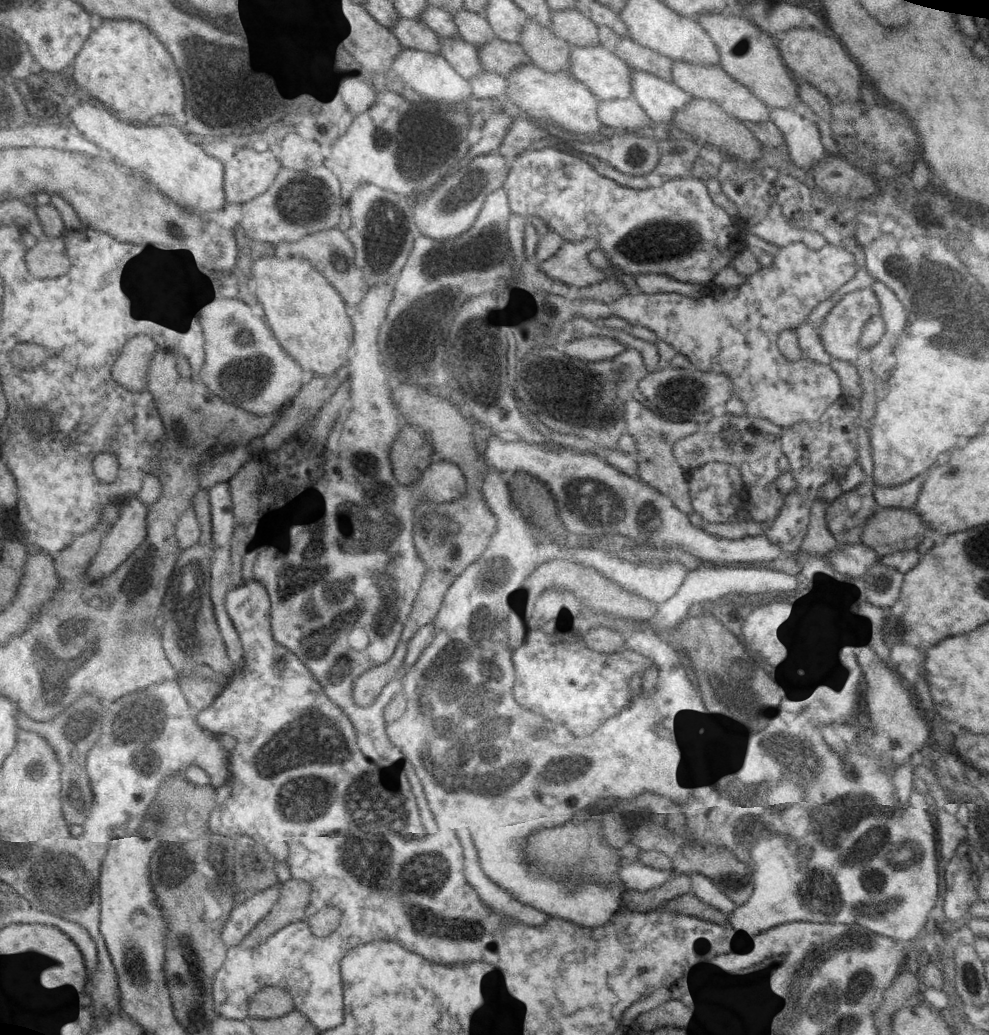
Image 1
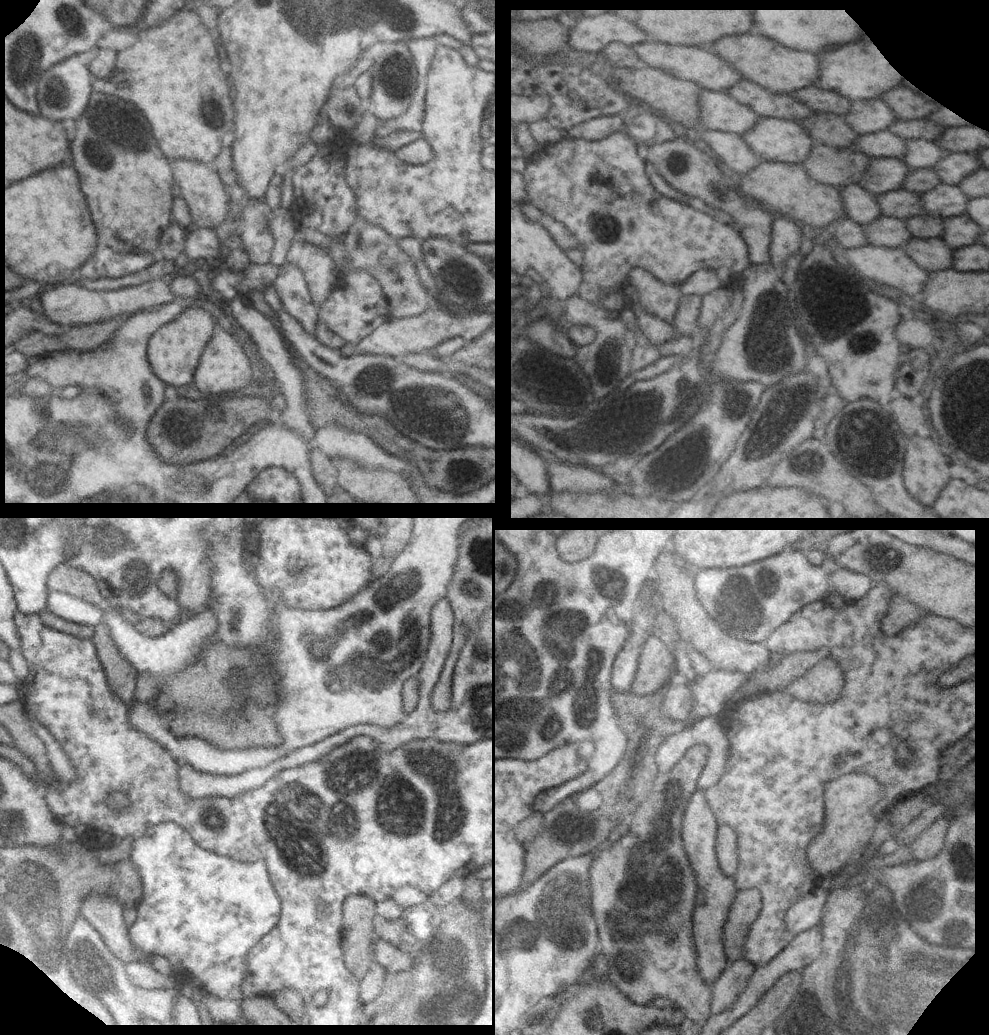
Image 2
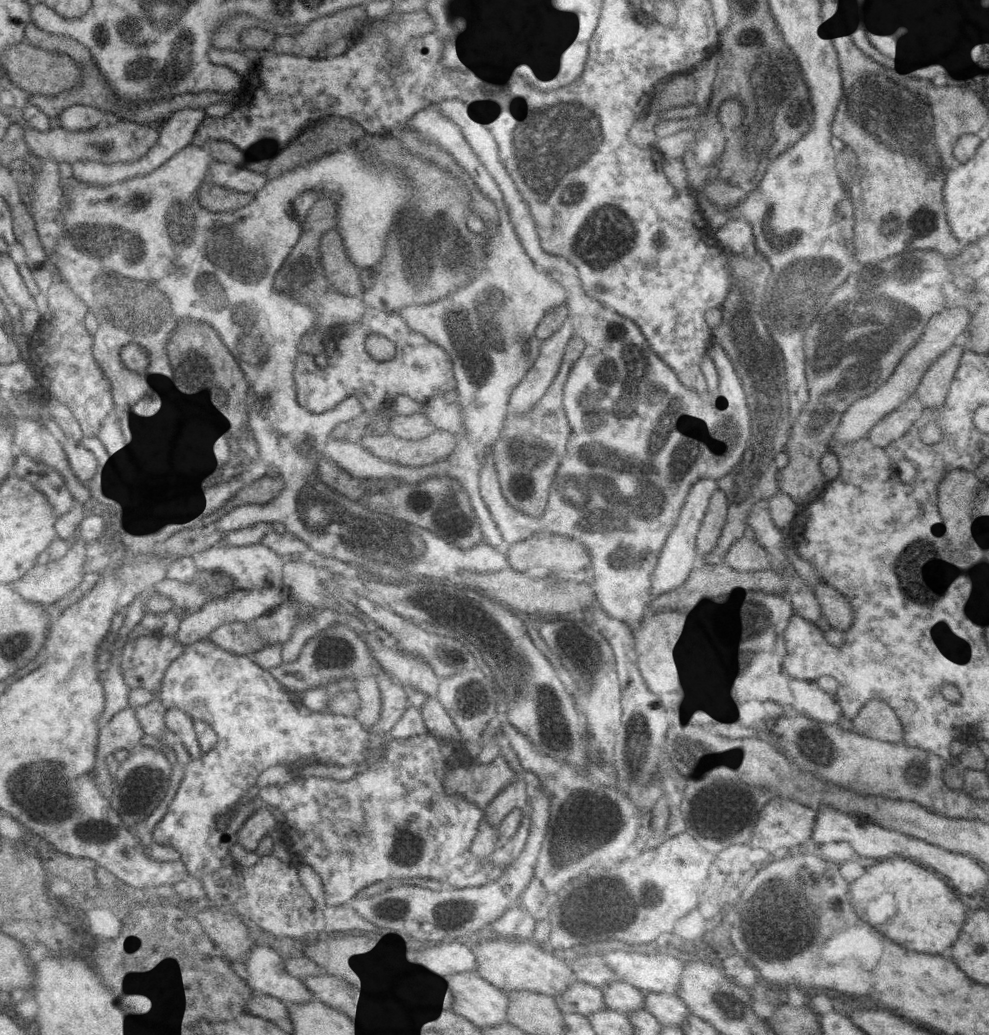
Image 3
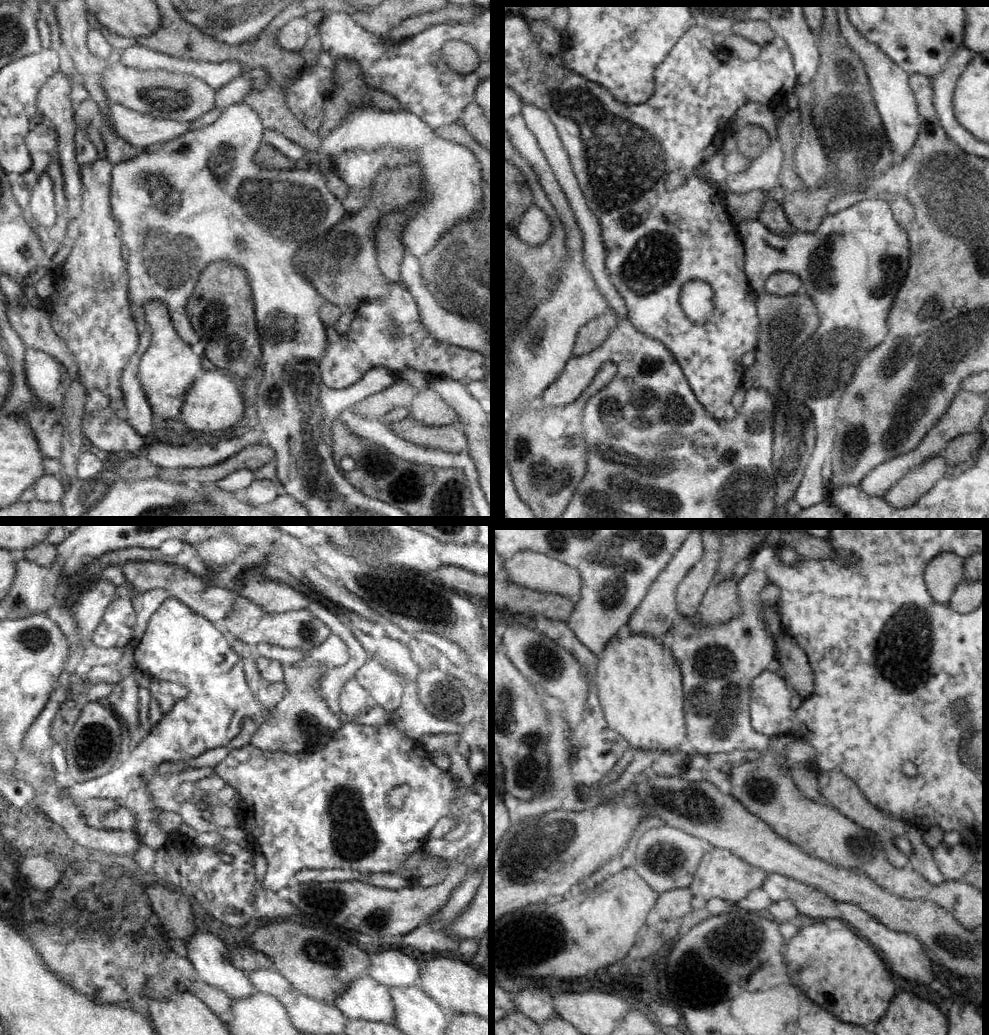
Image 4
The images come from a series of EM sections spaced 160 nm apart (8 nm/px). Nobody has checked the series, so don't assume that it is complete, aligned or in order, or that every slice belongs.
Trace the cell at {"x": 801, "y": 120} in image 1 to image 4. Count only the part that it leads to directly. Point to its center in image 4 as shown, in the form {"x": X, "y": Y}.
{"x": 209, "y": 952}

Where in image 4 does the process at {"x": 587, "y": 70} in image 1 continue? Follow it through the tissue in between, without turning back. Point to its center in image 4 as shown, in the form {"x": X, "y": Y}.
{"x": 418, "y": 1014}

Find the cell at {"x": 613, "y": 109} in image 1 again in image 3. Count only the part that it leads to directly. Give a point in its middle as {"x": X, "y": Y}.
{"x": 445, "y": 959}

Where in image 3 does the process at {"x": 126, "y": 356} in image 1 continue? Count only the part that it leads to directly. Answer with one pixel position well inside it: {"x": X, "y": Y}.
{"x": 837, "y": 608}

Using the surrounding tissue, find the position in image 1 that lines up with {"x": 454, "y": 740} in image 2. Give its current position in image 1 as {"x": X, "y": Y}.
{"x": 332, "y": 702}

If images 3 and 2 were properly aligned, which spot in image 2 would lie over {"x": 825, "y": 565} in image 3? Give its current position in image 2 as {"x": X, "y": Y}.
{"x": 765, "y": 702}

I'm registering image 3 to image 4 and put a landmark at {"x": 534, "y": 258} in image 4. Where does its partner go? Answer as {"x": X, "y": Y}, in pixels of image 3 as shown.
{"x": 485, "y": 250}

